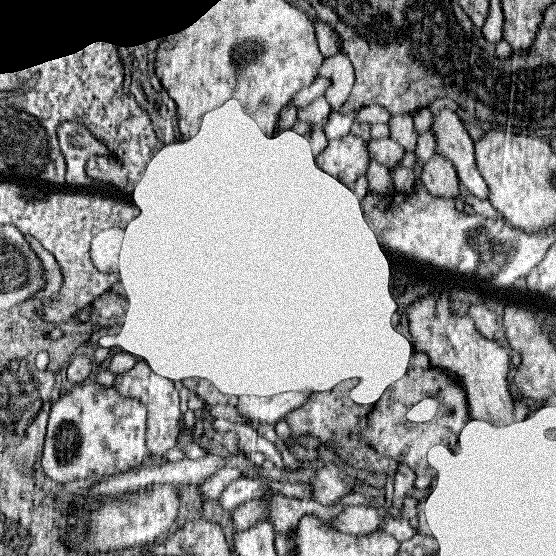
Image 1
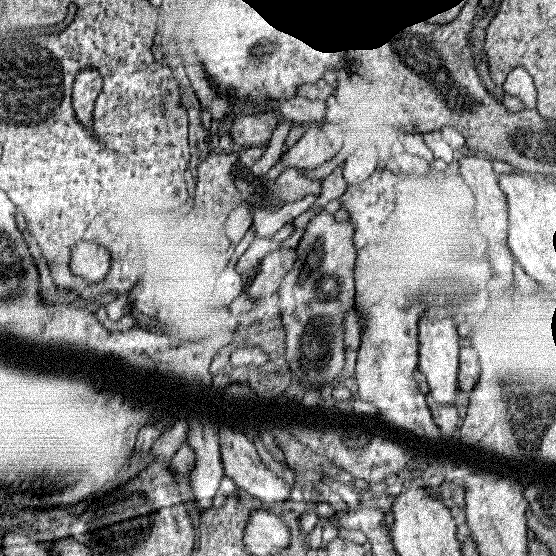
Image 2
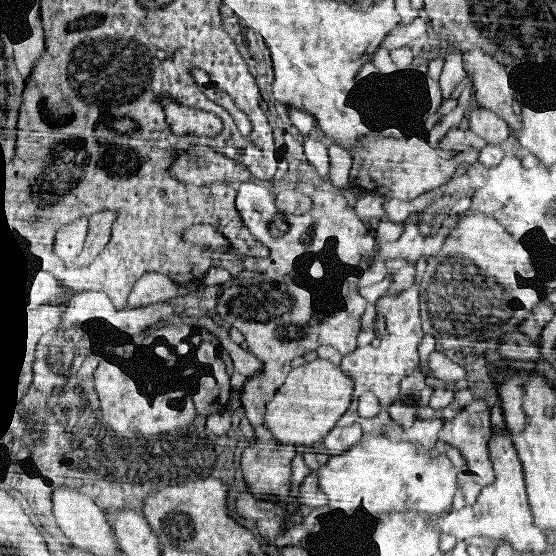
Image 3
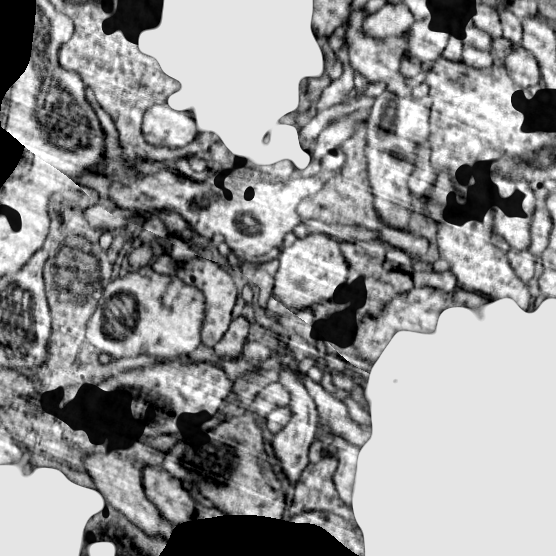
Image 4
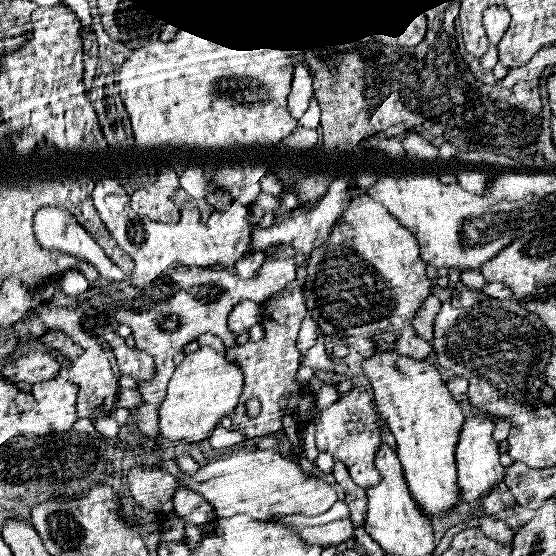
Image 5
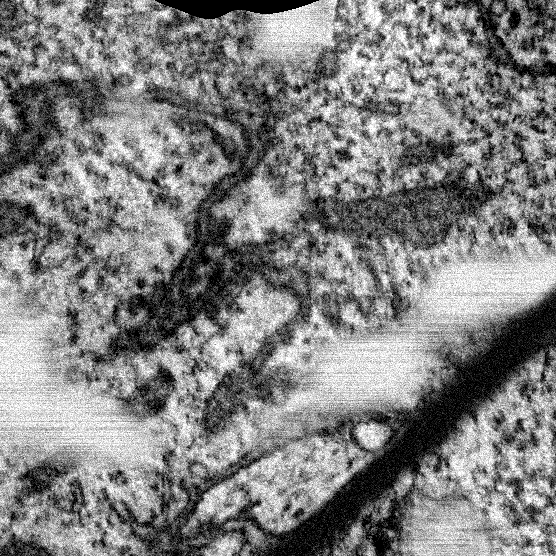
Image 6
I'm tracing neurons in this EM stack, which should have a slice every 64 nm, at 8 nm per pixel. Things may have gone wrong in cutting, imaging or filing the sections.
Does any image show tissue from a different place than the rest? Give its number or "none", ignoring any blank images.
6

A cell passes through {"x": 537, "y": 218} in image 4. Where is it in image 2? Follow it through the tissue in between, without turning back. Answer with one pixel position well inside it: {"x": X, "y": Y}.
{"x": 468, "y": 373}

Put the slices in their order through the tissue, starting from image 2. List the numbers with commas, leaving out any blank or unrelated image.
2, 4, 1, 5, 3

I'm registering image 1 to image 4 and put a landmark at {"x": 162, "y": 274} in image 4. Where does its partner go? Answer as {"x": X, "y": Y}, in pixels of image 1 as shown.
{"x": 102, "y": 386}

